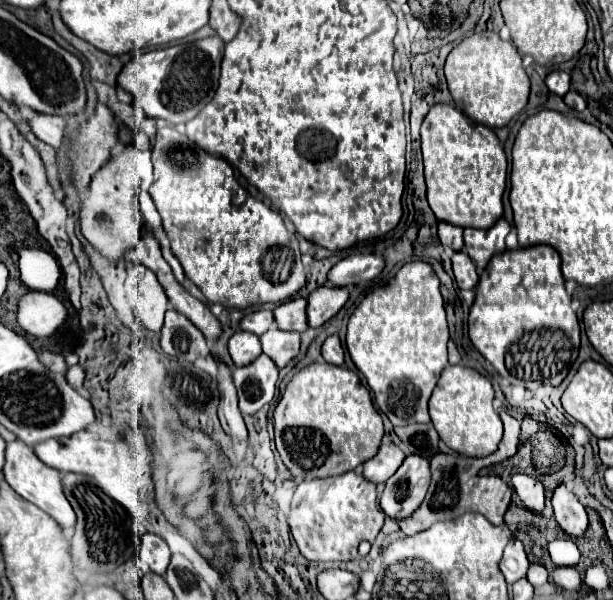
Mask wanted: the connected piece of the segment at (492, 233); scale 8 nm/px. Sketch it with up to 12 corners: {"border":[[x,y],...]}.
{"border":[[499,218],[487,230],[463,230],[465,252],[479,272],[505,250],[509,228]]}

